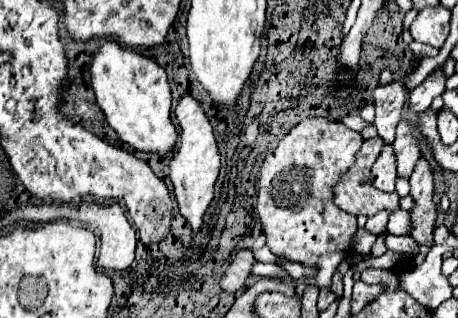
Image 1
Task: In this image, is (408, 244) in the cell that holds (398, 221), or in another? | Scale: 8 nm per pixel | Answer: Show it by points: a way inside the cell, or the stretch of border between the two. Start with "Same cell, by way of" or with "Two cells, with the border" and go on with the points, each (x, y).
Two cells, with the border (387, 231), (392, 235), (408, 235)

